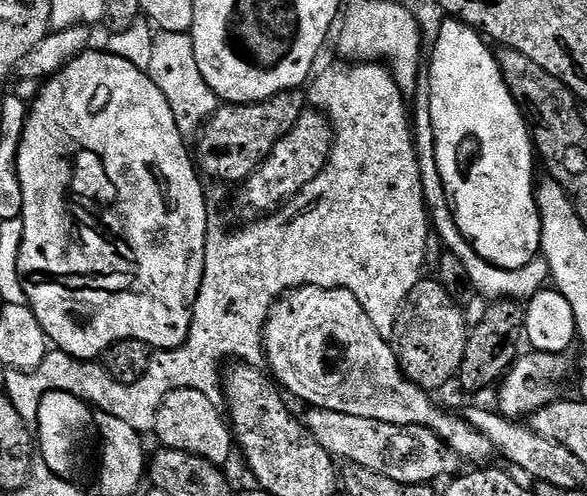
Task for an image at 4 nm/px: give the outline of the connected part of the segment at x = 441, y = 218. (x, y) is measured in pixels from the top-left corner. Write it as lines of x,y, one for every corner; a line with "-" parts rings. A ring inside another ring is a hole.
423,129
415,135
415,152
419,158
419,172
421,173
421,181
423,182
423,199
427,203
430,214
433,216
433,227
443,238
443,243
450,254
461,257
465,269
469,272
469,281
473,281
476,296
487,298
487,301
498,301
501,299
514,299
516,301
526,301
532,299
539,291
544,290
548,286
551,270
549,265
541,257
529,261
529,265
525,265
521,269
501,269
495,267
489,261
485,261
478,253
477,249
473,249
473,245
469,245
469,241
457,229
457,221
451,213
451,201
447,197
445,189
445,181
441,181
441,169
437,169
437,157
435,156
435,139
432,137
430,130

